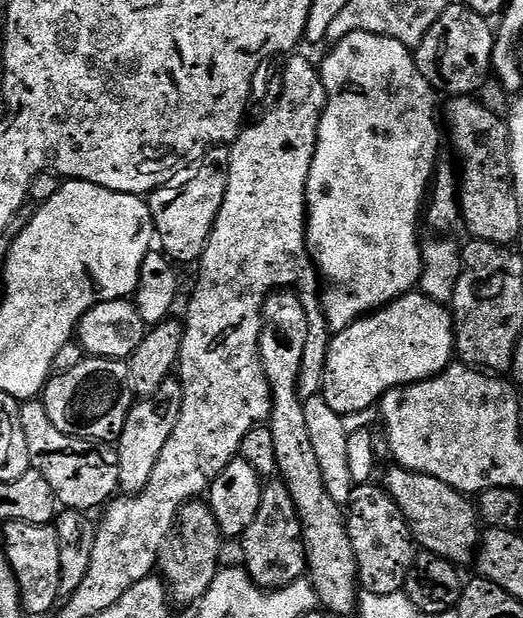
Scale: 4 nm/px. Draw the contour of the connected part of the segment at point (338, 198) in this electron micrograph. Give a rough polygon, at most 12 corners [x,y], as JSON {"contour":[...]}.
{"contour":[[353,32],[305,242],[330,331],[421,280],[443,130],[399,40]]}

